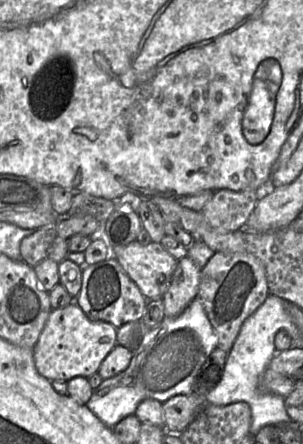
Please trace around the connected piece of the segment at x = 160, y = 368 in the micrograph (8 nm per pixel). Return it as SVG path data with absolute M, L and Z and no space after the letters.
M195 298L179 316L164 317L160 325L145 330L141 343L133 351L129 366L116 376L103 380L99 387L93 390L86 407L106 426L113 428L123 418L134 415L137 406L145 399L155 399L163 403L176 395L190 395L193 393L197 373L217 347L218 337L201 302Z

